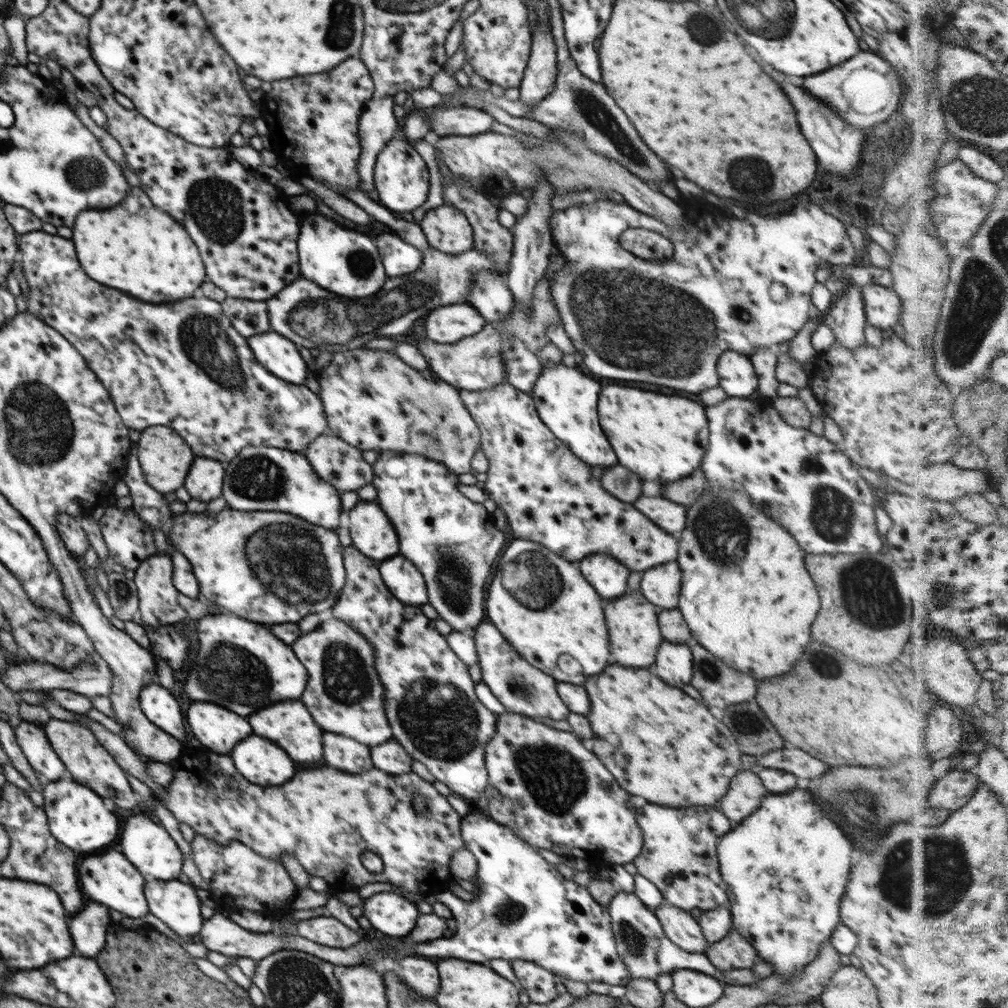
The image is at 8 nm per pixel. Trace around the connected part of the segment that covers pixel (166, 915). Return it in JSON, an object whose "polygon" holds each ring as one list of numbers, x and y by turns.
{"polygon":[[177,880,148,881,145,886,146,900,150,914,154,914,183,938,196,936,201,931,205,919,200,913,201,902,196,895,197,889]]}

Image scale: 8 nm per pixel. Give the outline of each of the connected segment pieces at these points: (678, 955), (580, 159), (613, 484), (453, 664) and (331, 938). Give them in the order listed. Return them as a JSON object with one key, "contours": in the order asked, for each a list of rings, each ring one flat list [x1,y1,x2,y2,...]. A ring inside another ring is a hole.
{"contours":[[[620,890,609,904,609,915,611,916,612,930,615,933,618,956,624,961,626,969,632,979,657,980,661,974,672,974,676,970,688,969,703,972,721,981,724,985,751,985,759,977,750,969,736,969,728,971,727,974,714,968,705,954,688,952,677,947,663,931,662,925,655,913,644,906,634,893,627,894]],[[550,126,553,131,542,145,526,148,518,138,494,133,476,134,473,136,444,136,435,144,435,150,439,152,439,158,446,164,446,168,452,172,454,178,442,178,444,205,452,205,464,213,473,228,473,248,485,252,499,272,505,277,509,271,509,264,513,255,513,231,504,227,498,221,499,209,484,194,480,186,484,186,484,174,496,176,496,174,508,174,508,182,512,182,512,190,522,188,534,188,541,180,551,179,551,187,555,195,567,192,589,190,593,188,602,190,606,194,613,191,624,196,628,204,648,216,655,216,672,230,685,228,685,214,683,208,655,188,650,187,640,177,628,172,617,160,610,160,592,152,587,147,584,137,576,135,571,130,565,130,563,126]],[[624,466,605,468,600,483,604,490,625,503,633,503,642,496,642,480]],[[349,545,348,547,343,547,343,563,345,566,345,583,343,584,342,590,340,591,337,601,334,606,330,609,327,615,335,617,338,620,344,621,352,628,356,629,364,638,369,642,372,647,373,655,375,656,375,667,380,676,380,682,384,687,384,704,386,704,386,716,388,716,388,722,394,730,394,738,406,748,406,752,422,762,426,768,430,771,430,774,434,776,435,780,440,780,444,782,452,793,460,795,467,800,479,799,483,796,484,789,488,784,488,773,485,767,485,746,489,740,495,735,497,729,497,717,496,713,492,713,488,708,484,707,482,703,476,697,474,693,475,682,469,673,469,666,461,659,458,655,450,648,444,635,440,635,436,629,435,622,429,620,422,613,421,607,412,606,409,604,404,604,400,602,391,592,390,589,384,584,379,571,379,561,368,558,364,556,355,546]],[[321,915,312,918,302,918,296,923,295,934,311,940,313,943,345,949,358,944,362,938,360,932,346,928,343,922,332,916]]]}

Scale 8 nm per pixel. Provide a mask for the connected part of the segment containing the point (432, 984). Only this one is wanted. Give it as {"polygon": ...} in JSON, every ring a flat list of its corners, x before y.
{"polygon":[[407,956,398,960,392,967,392,972,399,977,408,988,411,988,417,996,434,998,440,988,440,978,436,964,419,956]]}

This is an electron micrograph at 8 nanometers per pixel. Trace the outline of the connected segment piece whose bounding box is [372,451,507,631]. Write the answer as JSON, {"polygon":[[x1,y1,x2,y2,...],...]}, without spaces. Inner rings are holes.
{"polygon":[[382,451,373,465,376,488,375,500,387,514,399,538,399,554,423,574,428,593,428,603,438,612,439,618,452,626,454,631,473,631,486,621,484,584,502,555,506,534,496,527,493,513,489,513,482,503,476,503,462,495,456,484,458,476,438,460,430,460,423,454,405,454]]}

